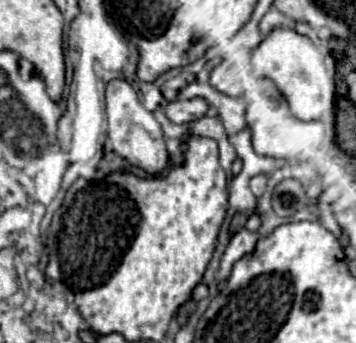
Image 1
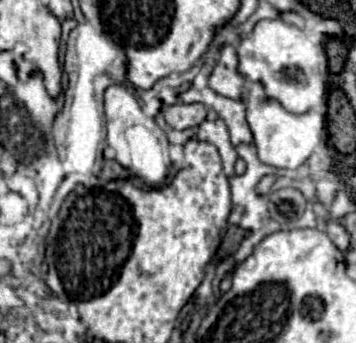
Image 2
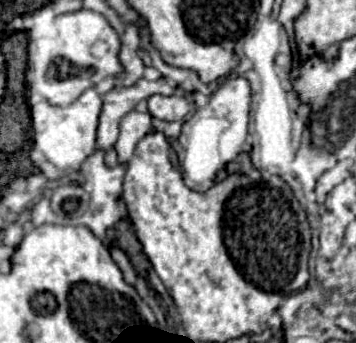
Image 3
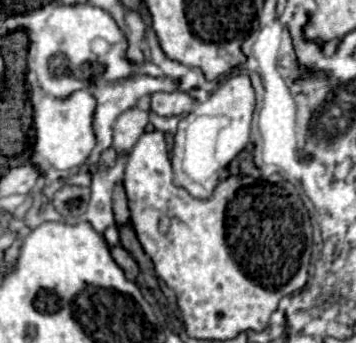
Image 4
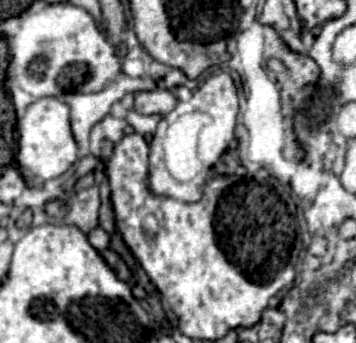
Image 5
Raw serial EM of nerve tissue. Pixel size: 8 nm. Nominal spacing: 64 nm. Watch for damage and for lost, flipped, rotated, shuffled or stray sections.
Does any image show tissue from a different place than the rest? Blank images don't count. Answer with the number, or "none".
none

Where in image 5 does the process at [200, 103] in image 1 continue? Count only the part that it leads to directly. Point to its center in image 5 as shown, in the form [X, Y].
[147, 102]

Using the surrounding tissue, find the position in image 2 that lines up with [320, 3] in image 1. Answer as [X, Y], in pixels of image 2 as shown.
[313, 2]

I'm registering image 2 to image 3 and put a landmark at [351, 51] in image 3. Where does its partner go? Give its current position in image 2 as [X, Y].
[0, 58]

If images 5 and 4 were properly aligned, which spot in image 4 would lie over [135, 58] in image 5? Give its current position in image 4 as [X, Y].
[156, 55]

